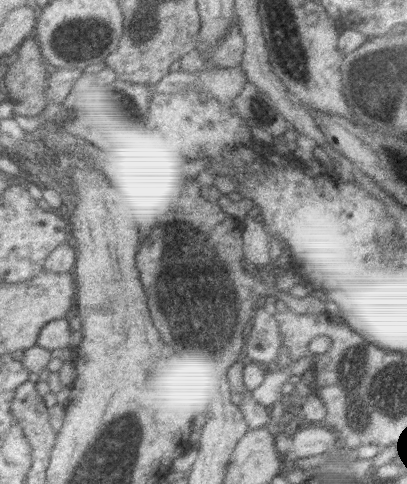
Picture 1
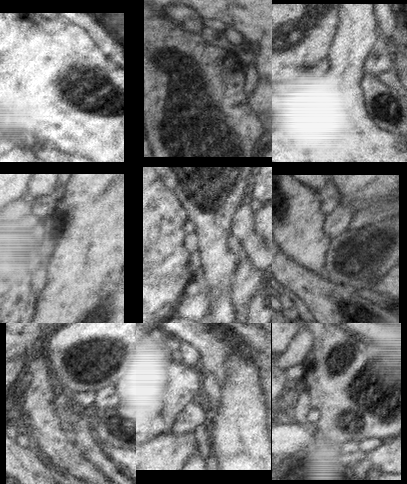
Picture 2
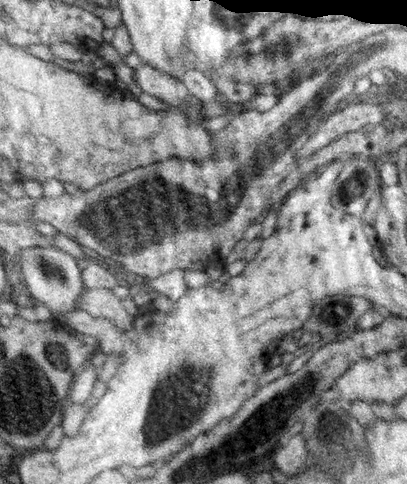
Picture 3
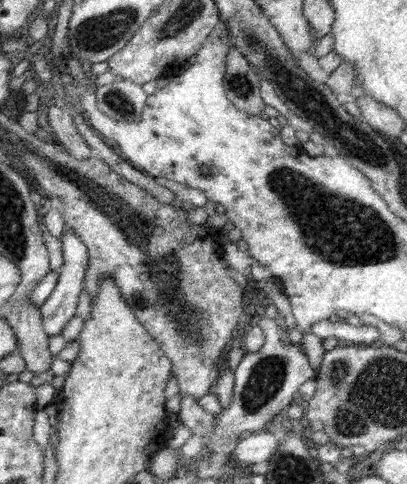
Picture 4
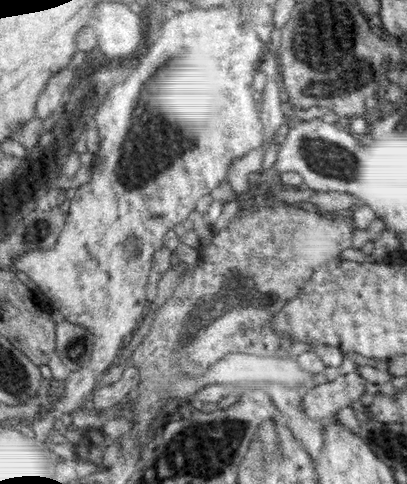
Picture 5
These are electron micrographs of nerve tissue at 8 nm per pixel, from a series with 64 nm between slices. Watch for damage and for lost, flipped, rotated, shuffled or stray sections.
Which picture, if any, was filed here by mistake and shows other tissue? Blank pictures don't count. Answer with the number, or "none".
none

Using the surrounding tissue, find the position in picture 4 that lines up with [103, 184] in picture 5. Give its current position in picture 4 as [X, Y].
[276, 152]

